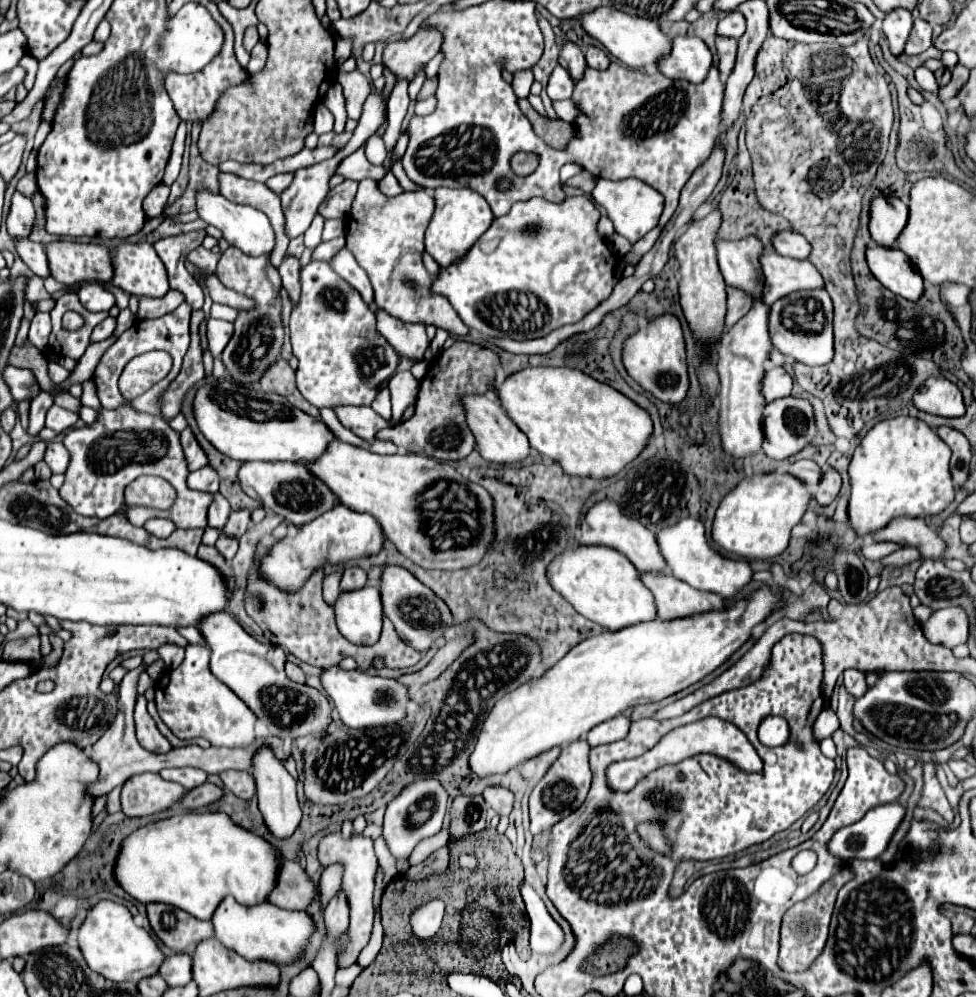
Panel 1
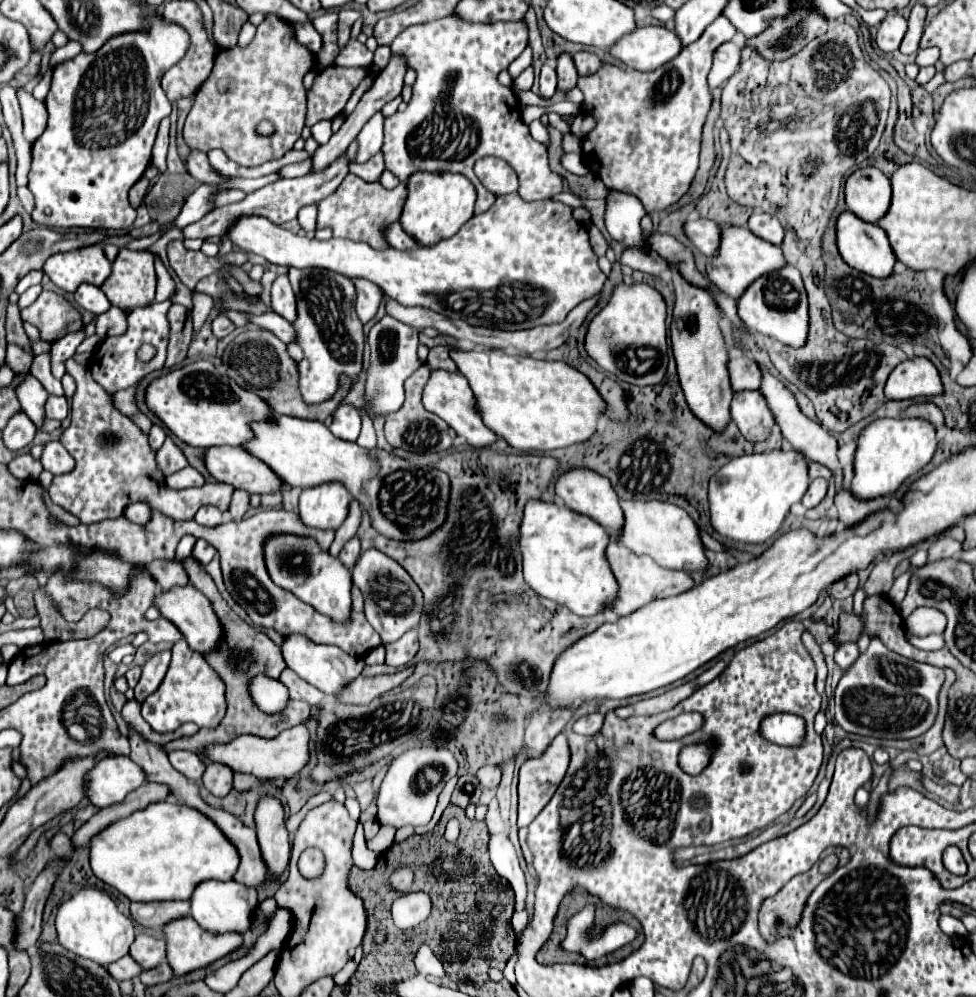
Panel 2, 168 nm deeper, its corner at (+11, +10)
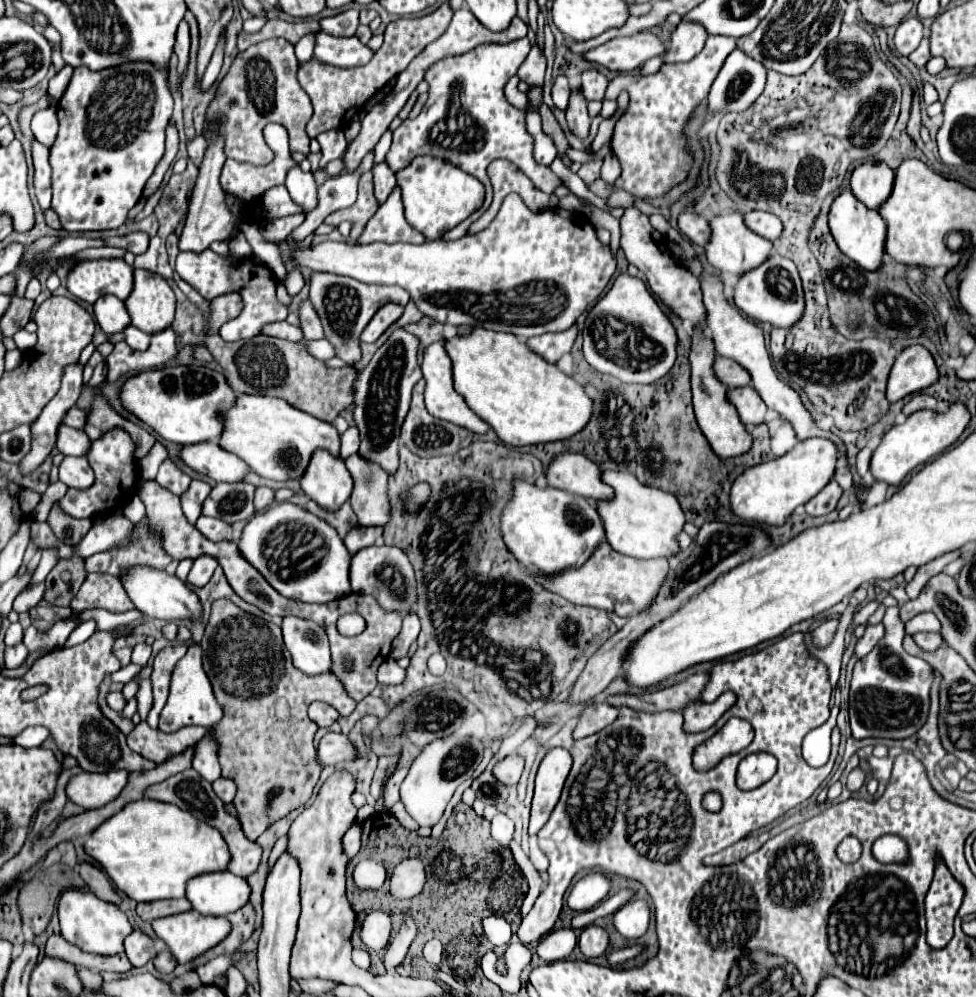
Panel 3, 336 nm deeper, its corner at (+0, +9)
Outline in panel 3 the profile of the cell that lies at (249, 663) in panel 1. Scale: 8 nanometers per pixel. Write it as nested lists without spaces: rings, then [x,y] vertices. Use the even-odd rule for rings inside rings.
[[[131,566],[119,574],[119,580],[129,600],[133,602],[133,606],[149,618],[163,618],[163,620],[177,620],[177,618],[199,620],[201,618],[201,604],[197,594],[185,582],[177,580],[175,576],[169,576],[165,570],[155,570],[147,566]]]

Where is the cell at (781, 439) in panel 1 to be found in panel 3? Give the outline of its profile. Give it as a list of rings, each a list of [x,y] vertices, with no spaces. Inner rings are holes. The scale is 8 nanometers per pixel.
[[[751,386],[733,388],[727,392],[727,400],[737,408],[739,418],[743,424],[761,424],[765,418],[767,406],[763,404],[761,396]]]

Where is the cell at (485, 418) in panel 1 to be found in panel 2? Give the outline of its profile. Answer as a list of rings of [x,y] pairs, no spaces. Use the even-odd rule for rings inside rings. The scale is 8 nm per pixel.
[[[432,371],[426,387],[424,387],[424,395],[422,395],[424,407],[432,413],[436,413],[438,417],[442,417],[460,437],[466,439],[466,443],[474,449],[480,447],[488,447],[492,443],[496,443],[500,437],[488,429],[480,417],[480,411],[476,407],[476,397],[468,385],[468,379],[464,379],[464,375],[460,373],[448,373],[448,371]]]

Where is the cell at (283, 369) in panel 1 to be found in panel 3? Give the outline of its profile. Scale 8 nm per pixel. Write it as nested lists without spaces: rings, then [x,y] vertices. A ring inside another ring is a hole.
[[[225,294],[221,298],[215,298],[209,306],[211,316],[205,334],[207,348],[221,364],[223,376],[227,376],[227,382],[235,392],[283,398],[291,406],[323,422],[333,422],[341,410],[353,404],[353,382],[357,376],[355,368],[329,368],[325,362],[313,358],[303,344],[293,344],[265,334],[259,334],[251,340],[223,342],[219,336],[219,326],[236,318],[242,309],[243,301],[239,294]]]

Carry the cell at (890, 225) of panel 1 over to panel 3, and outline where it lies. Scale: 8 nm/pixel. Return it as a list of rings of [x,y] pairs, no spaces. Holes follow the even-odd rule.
[[[863,162],[851,172],[851,190],[867,208],[877,210],[891,194],[893,170],[885,162]]]

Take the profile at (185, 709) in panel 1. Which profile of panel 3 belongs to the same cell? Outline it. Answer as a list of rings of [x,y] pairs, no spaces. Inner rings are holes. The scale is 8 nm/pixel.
[[[189,646],[187,654],[177,662],[177,666],[173,670],[169,700],[167,700],[165,708],[161,710],[159,728],[161,728],[161,732],[167,732],[167,734],[177,732],[179,728],[185,728],[185,726],[191,726],[191,724],[211,728],[221,718],[223,718],[223,708],[217,704],[217,700],[213,696],[213,688],[209,684],[209,678],[207,678],[205,670],[203,670],[201,648],[199,646]]]

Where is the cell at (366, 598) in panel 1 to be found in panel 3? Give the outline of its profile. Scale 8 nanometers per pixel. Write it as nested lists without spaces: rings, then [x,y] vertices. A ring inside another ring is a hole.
[[[291,502],[283,504],[273,504],[269,510],[263,514],[255,514],[245,526],[239,536],[239,554],[253,566],[257,568],[263,578],[283,596],[301,600],[301,602],[331,602],[337,600],[339,596],[347,596],[351,592],[349,586],[349,562],[351,554],[347,552],[343,540],[339,538],[337,530],[331,528],[325,520],[317,518],[315,514],[307,512],[301,506],[295,506]]]

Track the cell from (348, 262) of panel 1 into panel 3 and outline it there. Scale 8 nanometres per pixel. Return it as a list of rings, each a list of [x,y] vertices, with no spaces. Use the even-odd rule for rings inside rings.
[[[387,304],[387,306],[383,306],[383,308],[371,318],[371,322],[367,324],[367,328],[361,332],[361,342],[367,342],[367,344],[377,342],[379,336],[381,336],[393,322],[397,322],[397,320],[401,318],[401,314],[403,314],[403,308],[399,308],[397,304]]]

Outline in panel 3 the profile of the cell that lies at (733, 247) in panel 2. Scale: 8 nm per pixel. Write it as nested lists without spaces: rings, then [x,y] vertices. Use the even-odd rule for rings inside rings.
[[[739,212],[713,216],[709,220],[709,226],[711,226],[711,236],[709,236],[709,242],[705,244],[705,256],[707,256],[707,262],[713,268],[721,270],[721,272],[729,272],[729,274],[741,276],[743,272],[747,272],[747,270],[757,268],[759,264],[763,264],[769,258],[769,254],[771,254],[773,244],[769,240],[763,240],[755,232],[751,232],[745,226],[743,216]]]

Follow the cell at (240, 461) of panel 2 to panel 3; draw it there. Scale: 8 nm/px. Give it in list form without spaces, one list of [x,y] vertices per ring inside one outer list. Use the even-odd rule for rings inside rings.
[[[215,442],[187,444],[179,450],[179,458],[185,466],[215,482],[241,482],[249,472],[243,460],[225,452]]]

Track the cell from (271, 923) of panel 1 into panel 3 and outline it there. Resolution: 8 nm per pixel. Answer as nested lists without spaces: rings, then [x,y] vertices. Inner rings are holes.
[[[227,870],[207,872],[187,882],[187,900],[193,910],[205,916],[227,916],[239,910],[249,900],[251,888],[245,878],[239,878]]]

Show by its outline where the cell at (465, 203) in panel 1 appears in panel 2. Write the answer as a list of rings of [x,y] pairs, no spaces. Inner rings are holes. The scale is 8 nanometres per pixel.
[[[416,173],[408,179],[408,199],[402,211],[400,225],[418,245],[430,247],[436,241],[452,237],[474,215],[476,189],[456,173]]]

